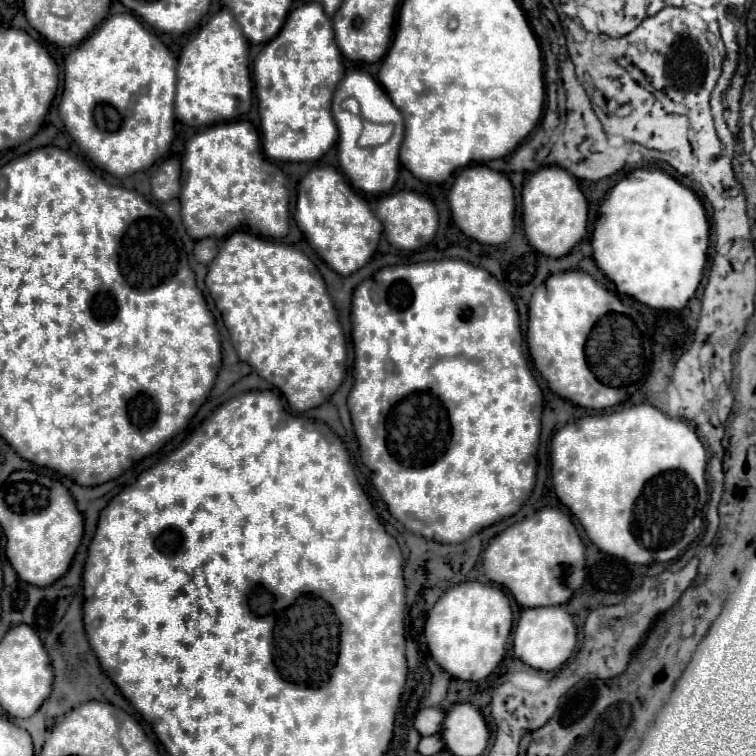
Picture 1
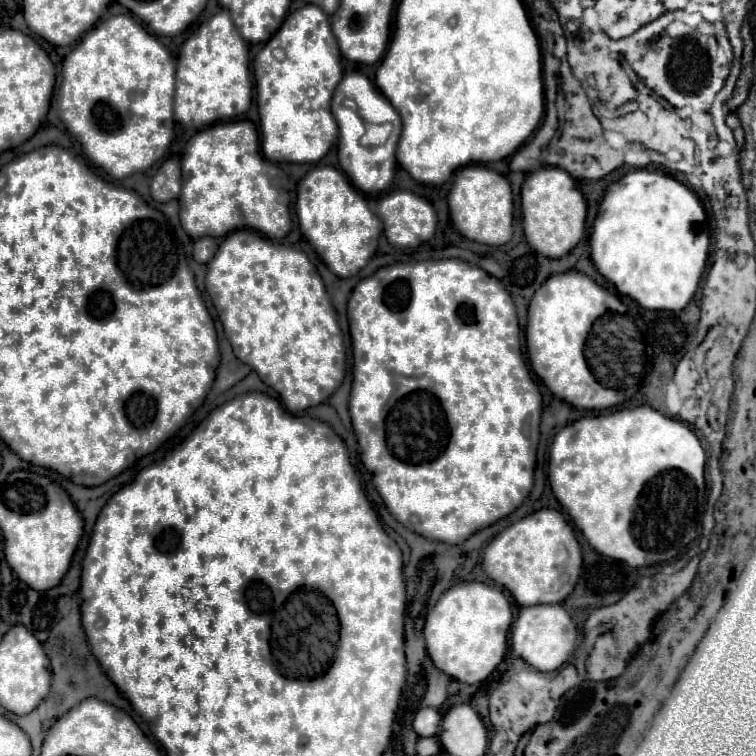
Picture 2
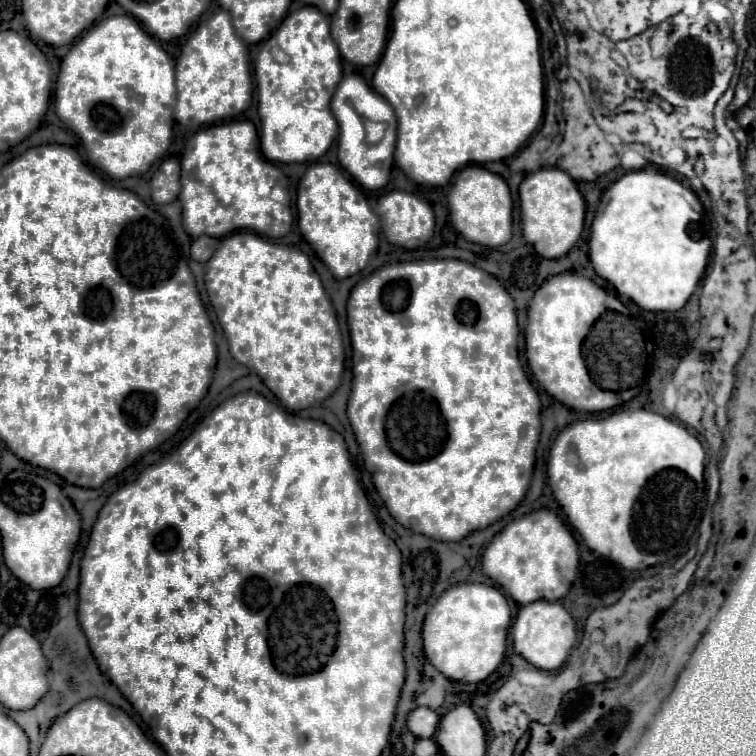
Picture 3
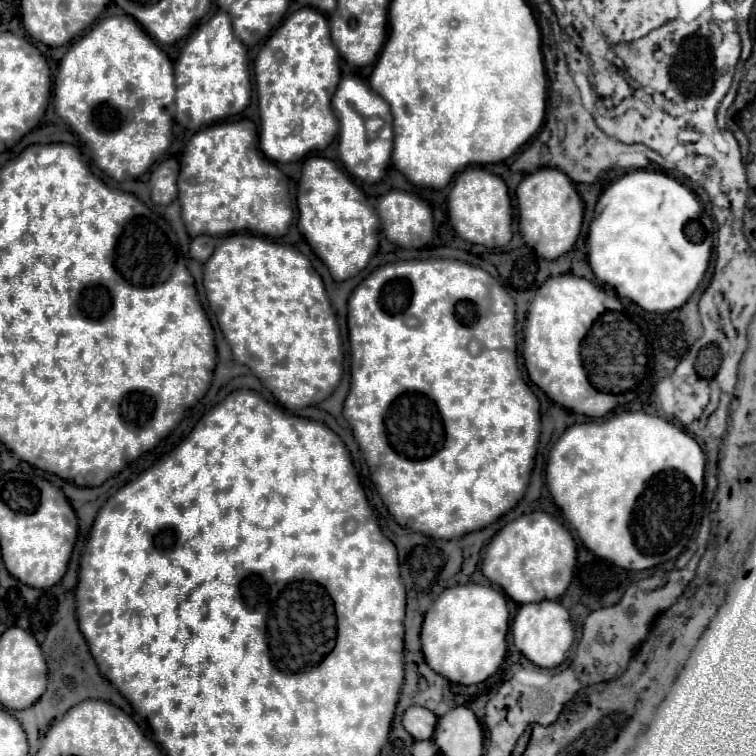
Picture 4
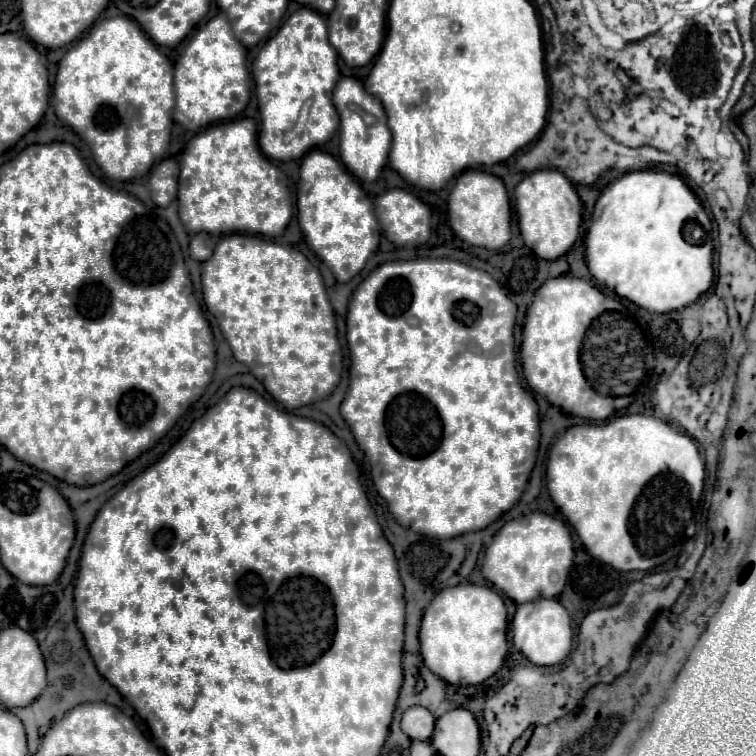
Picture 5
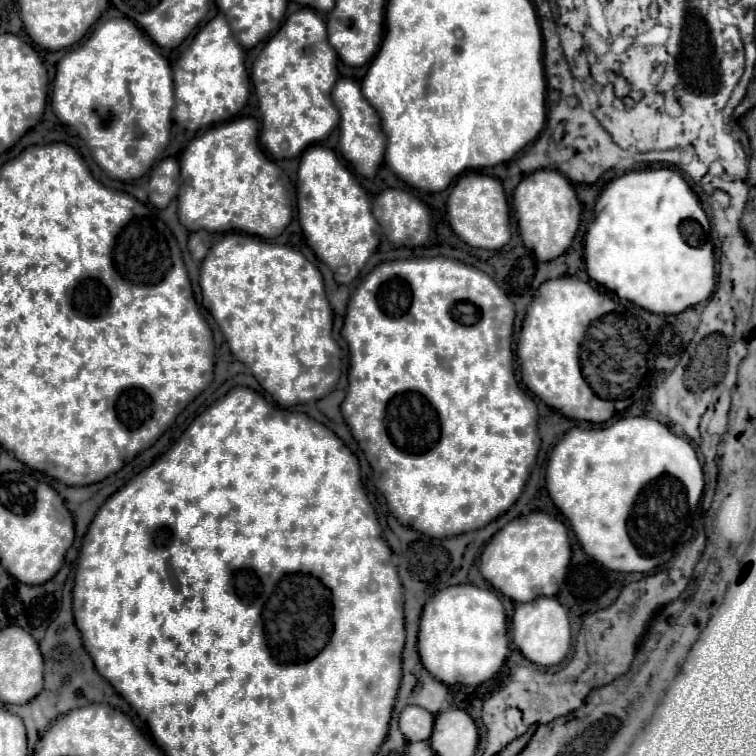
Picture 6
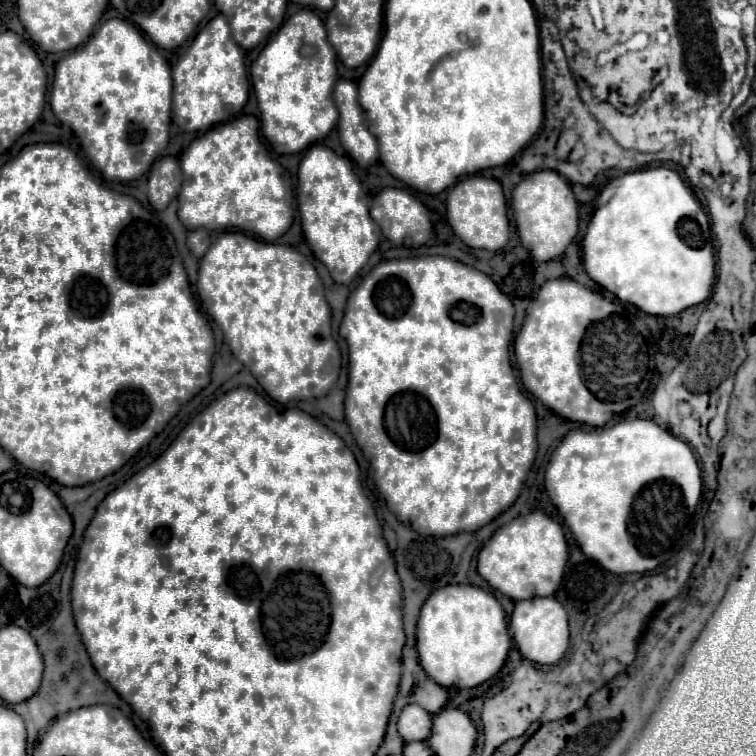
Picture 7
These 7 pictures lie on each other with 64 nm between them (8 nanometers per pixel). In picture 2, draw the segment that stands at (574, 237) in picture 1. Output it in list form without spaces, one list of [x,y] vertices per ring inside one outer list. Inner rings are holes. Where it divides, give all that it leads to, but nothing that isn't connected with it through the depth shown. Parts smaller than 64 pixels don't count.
[[[540,168],[522,184],[522,224],[526,230],[526,242],[548,258],[566,256],[584,236],[586,200],[580,194],[576,180],[562,168]]]

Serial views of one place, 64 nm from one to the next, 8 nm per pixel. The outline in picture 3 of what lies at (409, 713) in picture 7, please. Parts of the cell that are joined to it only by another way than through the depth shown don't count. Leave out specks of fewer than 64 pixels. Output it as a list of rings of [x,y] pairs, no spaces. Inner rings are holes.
[[[420,706],[408,714],[406,726],[416,738],[432,738],[436,732],[438,720],[440,720],[440,716],[434,710]]]

